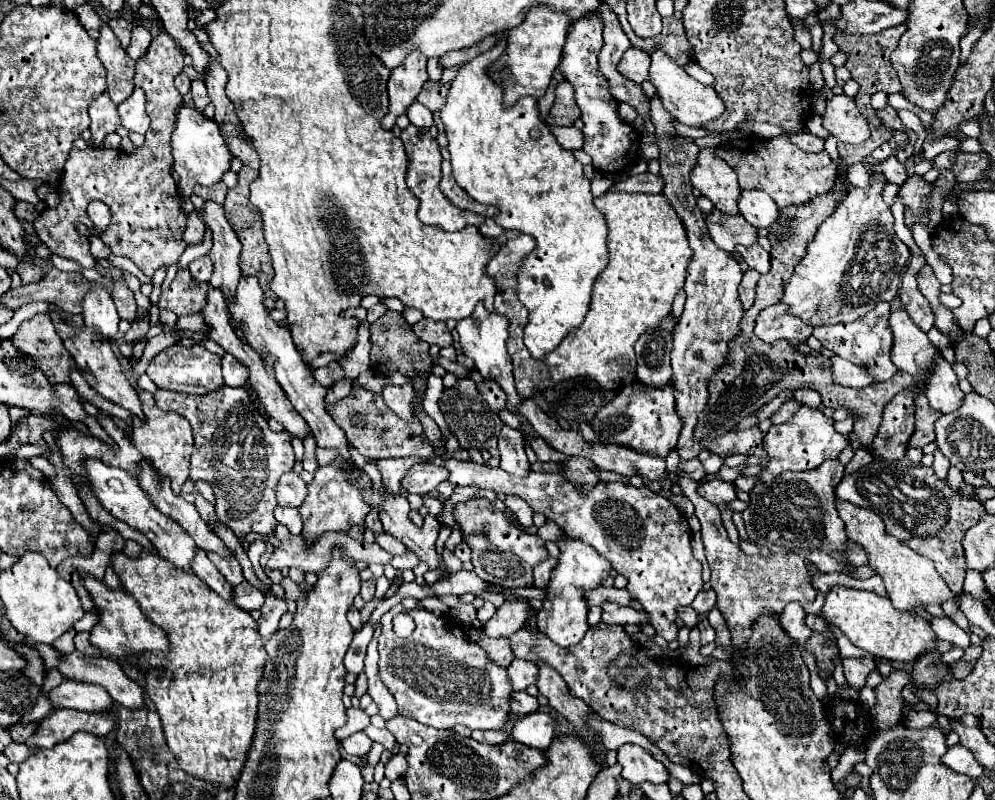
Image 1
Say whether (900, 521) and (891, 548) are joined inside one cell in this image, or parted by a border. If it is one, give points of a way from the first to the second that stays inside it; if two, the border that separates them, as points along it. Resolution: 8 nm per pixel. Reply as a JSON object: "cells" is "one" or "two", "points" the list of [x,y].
{"cells":"two","points":[[863,508],[870,509],[881,518],[881,521],[886,525],[887,533],[908,545],[915,553],[930,559]]}

